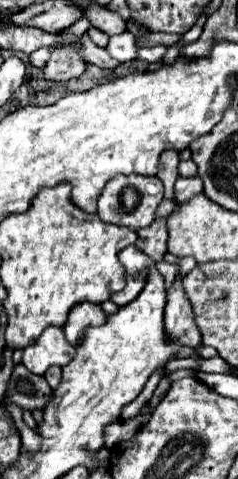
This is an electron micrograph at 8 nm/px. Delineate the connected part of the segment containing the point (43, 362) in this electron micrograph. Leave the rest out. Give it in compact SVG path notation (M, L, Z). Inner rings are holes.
M50 327L46 329L46 333L42 333L42 337L34 345L24 349L22 363L28 371L36 375L44 375L44 371L52 365L64 367L66 363L70 363L74 353L76 349L66 341L62 329Z

